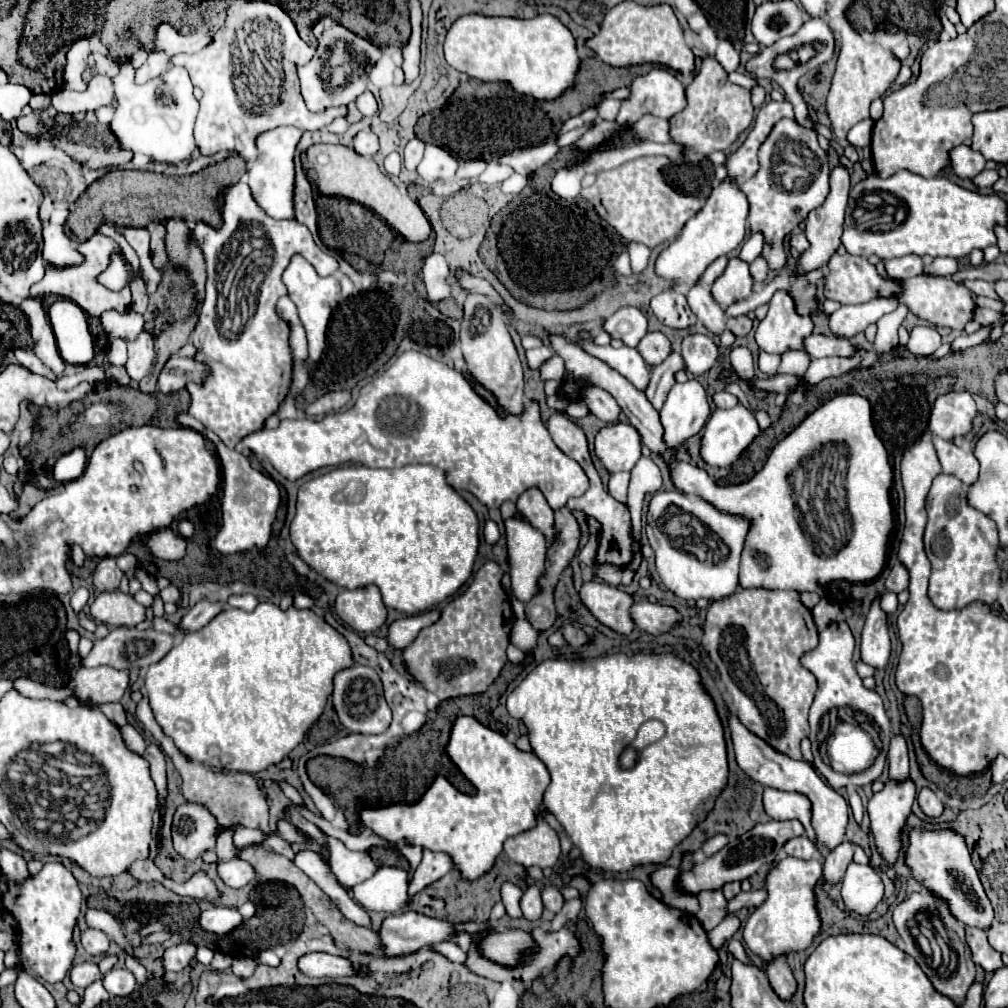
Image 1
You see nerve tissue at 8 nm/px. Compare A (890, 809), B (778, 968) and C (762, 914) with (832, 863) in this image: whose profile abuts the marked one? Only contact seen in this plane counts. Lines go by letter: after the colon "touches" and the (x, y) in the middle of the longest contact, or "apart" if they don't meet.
A: apart
B: apart
C: touches (822, 867)

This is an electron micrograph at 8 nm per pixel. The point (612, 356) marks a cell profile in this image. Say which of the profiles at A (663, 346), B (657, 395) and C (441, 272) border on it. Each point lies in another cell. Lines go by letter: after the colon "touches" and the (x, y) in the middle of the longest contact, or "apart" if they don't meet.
A: touches (642, 357)
B: touches (649, 378)
C: apart

